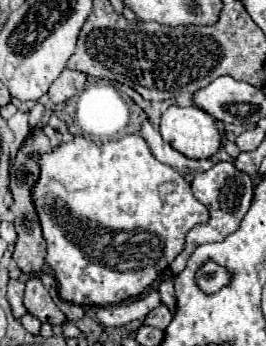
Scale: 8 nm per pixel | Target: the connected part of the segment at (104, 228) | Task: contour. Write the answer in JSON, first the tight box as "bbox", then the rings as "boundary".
{"bbox":[34,134,208,306],"boundary":[[[128,134],[120,140],[112,140],[112,142],[106,142],[102,146],[94,144],[92,140],[84,138],[84,136],[74,136],[72,140],[68,142],[62,142],[60,146],[56,146],[52,152],[48,154],[42,154],[38,158],[38,166],[40,166],[40,178],[38,178],[38,184],[34,184],[34,208],[38,212],[38,218],[40,218],[40,226],[42,226],[42,234],[44,234],[44,240],[48,244],[48,254],[46,254],[46,262],[52,266],[54,270],[54,276],[60,284],[60,298],[66,300],[66,302],[72,302],[72,304],[80,304],[80,306],[112,306],[112,304],[120,304],[128,298],[134,298],[138,294],[142,294],[148,286],[152,286],[160,272],[184,250],[184,238],[186,238],[186,232],[196,226],[196,224],[204,224],[208,222],[208,208],[204,204],[200,204],[194,196],[192,196],[192,190],[190,190],[190,184],[182,178],[182,174],[174,168],[170,168],[168,164],[162,164],[158,162],[146,140],[138,134]]]}

